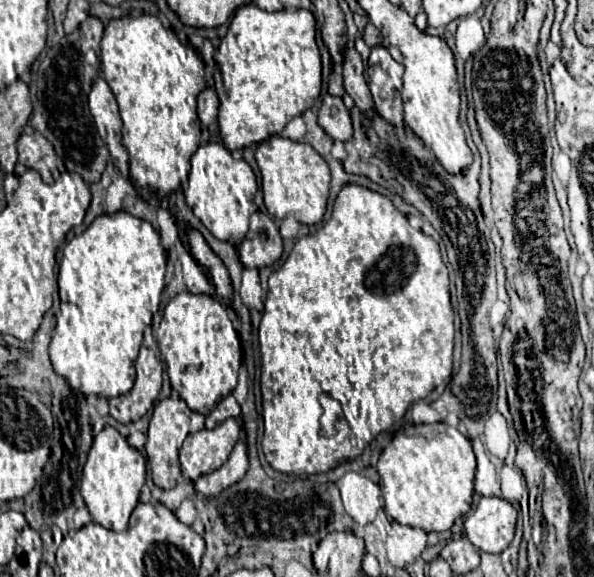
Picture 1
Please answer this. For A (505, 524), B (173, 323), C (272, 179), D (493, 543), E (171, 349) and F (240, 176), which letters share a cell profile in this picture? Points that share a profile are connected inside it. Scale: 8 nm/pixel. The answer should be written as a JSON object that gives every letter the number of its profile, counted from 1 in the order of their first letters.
{"A":1,"B":2,"C":3,"D":1,"E":2,"F":4}

